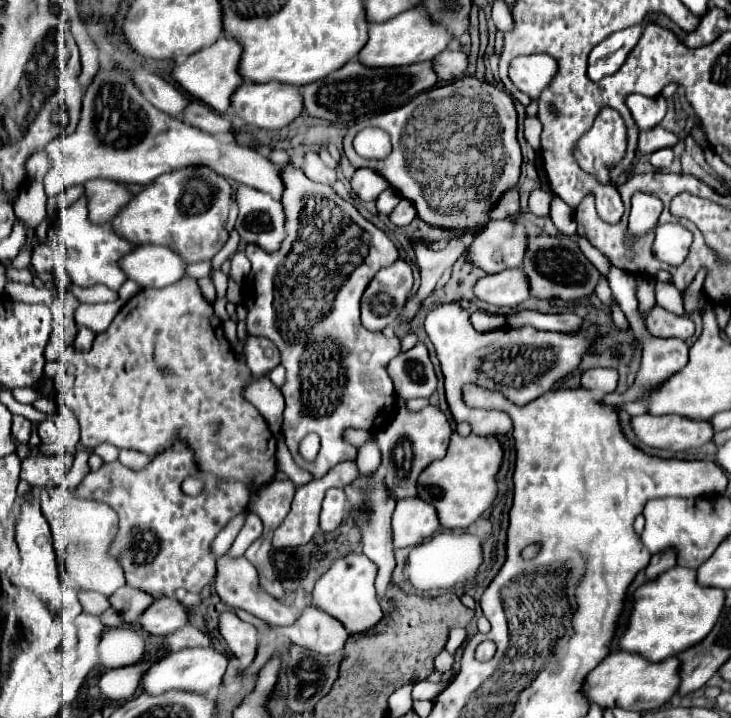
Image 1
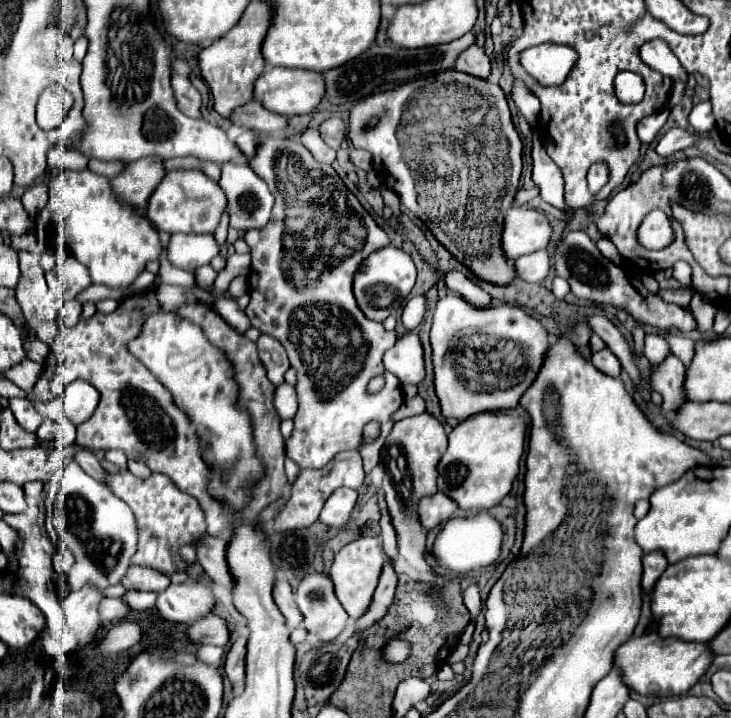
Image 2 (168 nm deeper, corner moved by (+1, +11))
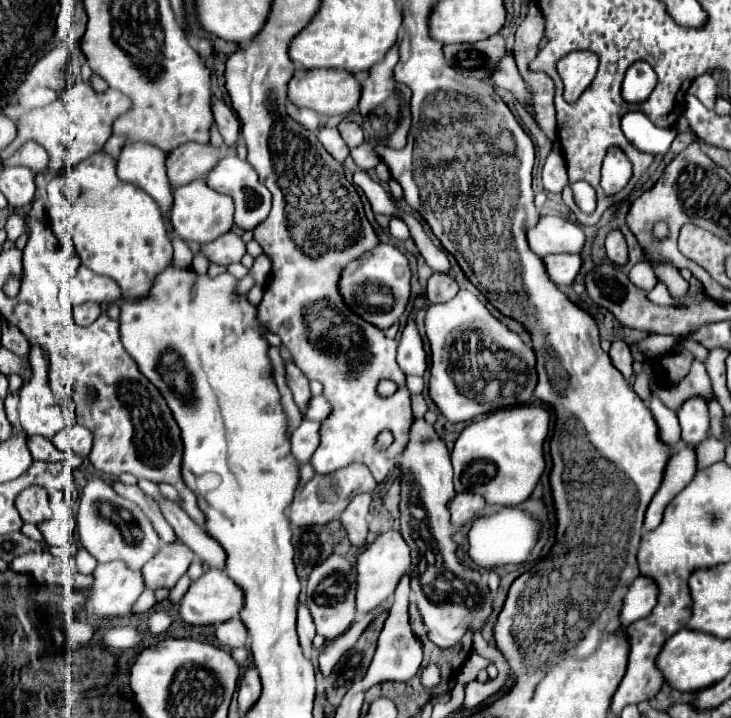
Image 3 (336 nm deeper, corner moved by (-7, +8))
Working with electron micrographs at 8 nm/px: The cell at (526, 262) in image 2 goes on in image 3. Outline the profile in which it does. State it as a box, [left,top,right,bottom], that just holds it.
[544,253,584,285]

